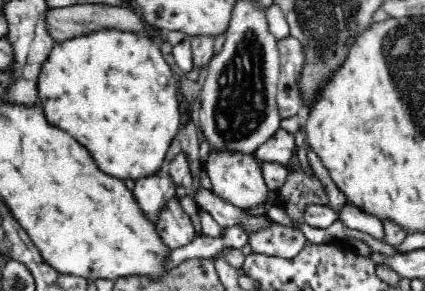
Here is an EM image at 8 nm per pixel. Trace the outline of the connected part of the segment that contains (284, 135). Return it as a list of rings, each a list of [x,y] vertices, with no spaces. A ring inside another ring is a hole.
[[[279,128],[273,136],[265,143],[262,143],[253,153],[253,156],[259,161],[279,162],[286,165],[289,159],[293,157],[295,147],[295,136],[293,132]]]

